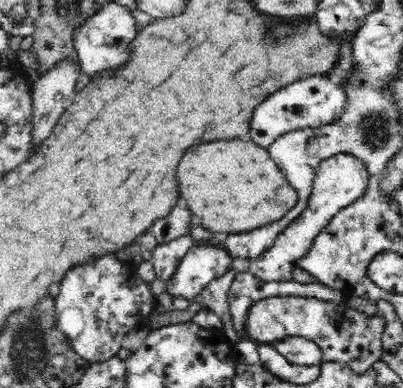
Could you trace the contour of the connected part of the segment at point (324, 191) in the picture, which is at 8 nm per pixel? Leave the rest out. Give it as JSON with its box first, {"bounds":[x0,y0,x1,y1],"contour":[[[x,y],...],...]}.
{"bounds":[247,155,369,283],"contour":[[[338,155],[322,161],[306,209],[277,236],[274,247],[270,247],[265,255],[251,260],[247,271],[265,282],[280,283],[292,280],[292,270],[296,268],[297,261],[310,252],[318,233],[327,227],[328,222],[341,209],[362,197],[368,181],[369,173],[362,160],[354,156]]]}

